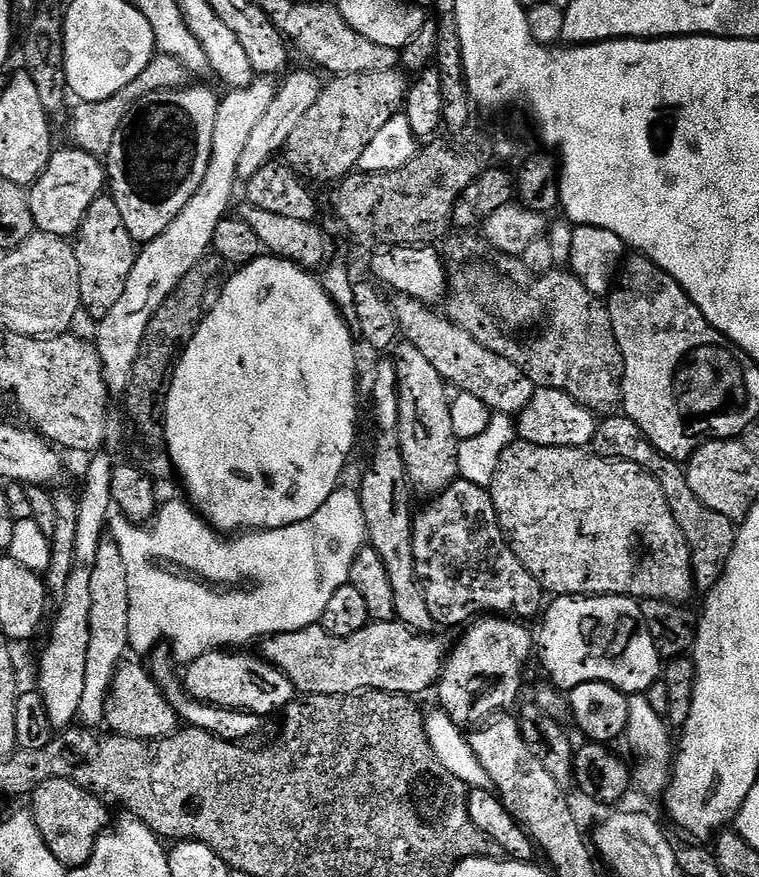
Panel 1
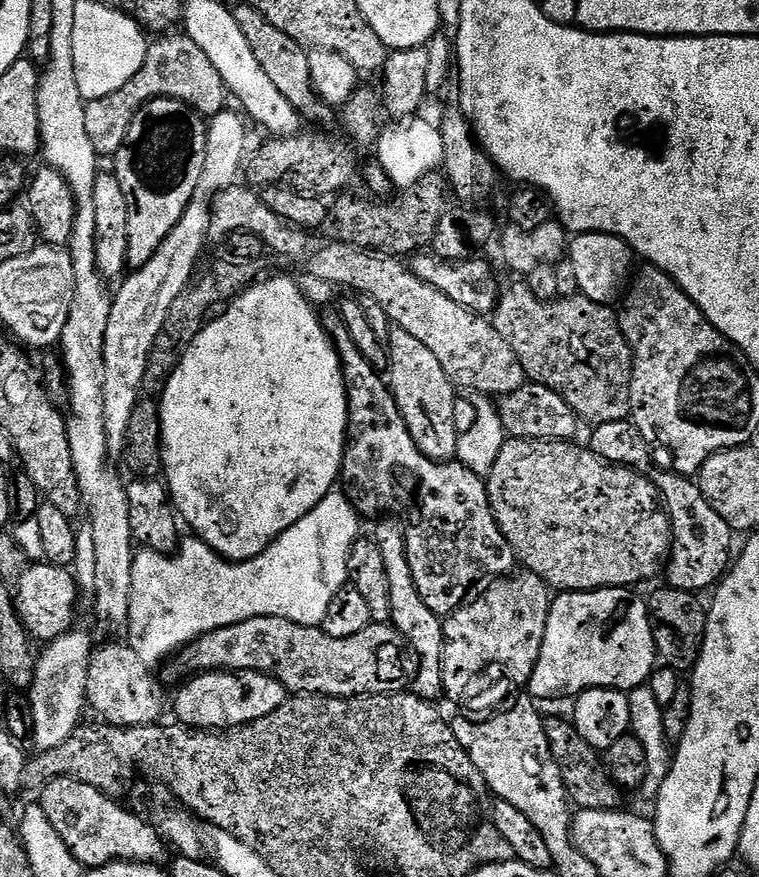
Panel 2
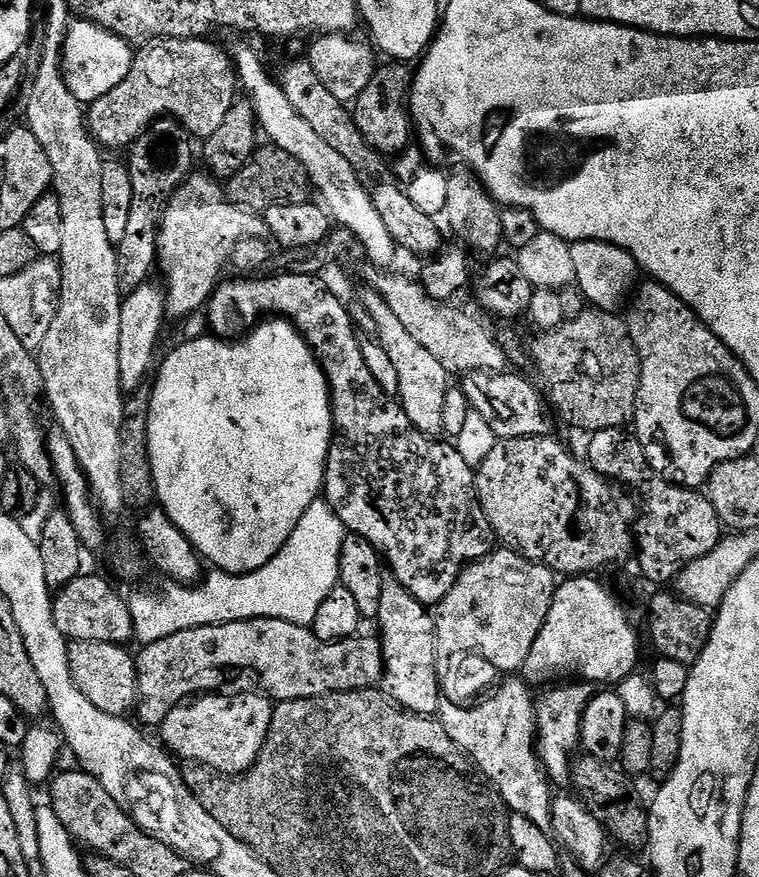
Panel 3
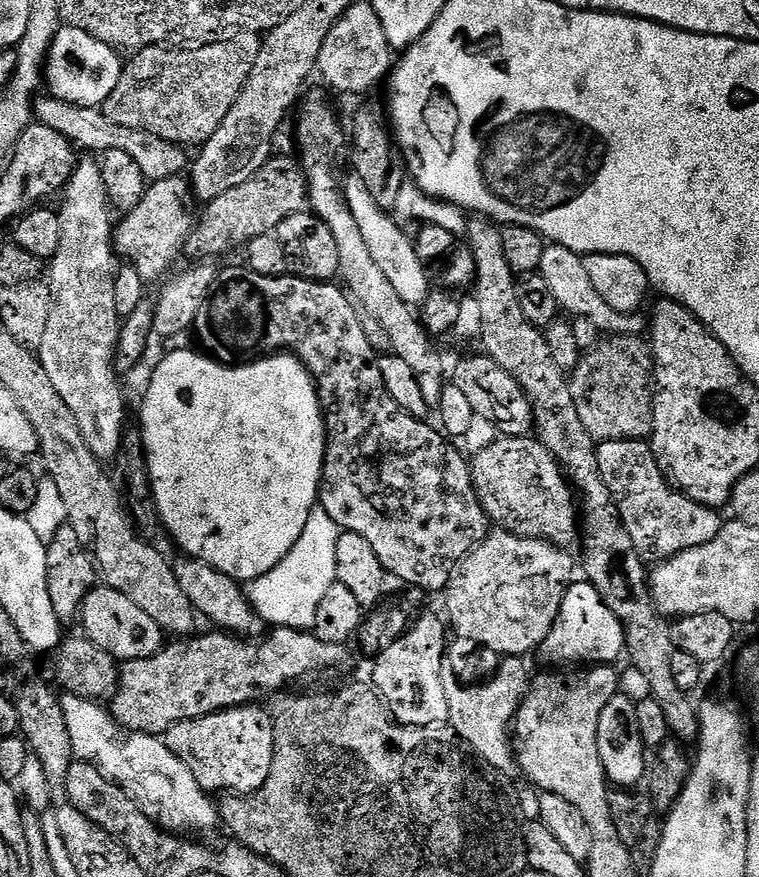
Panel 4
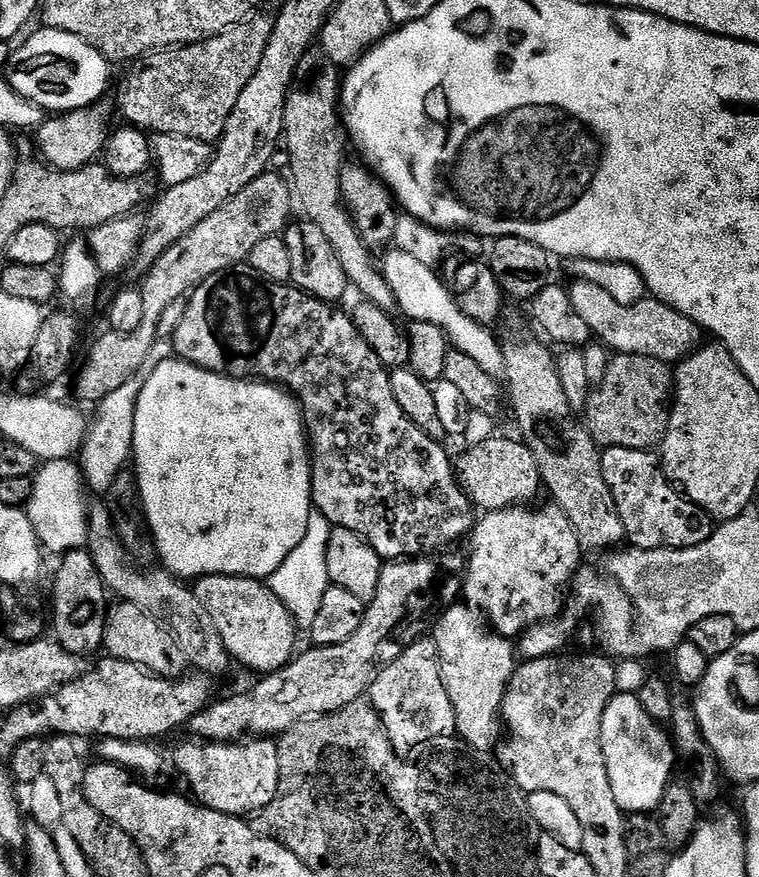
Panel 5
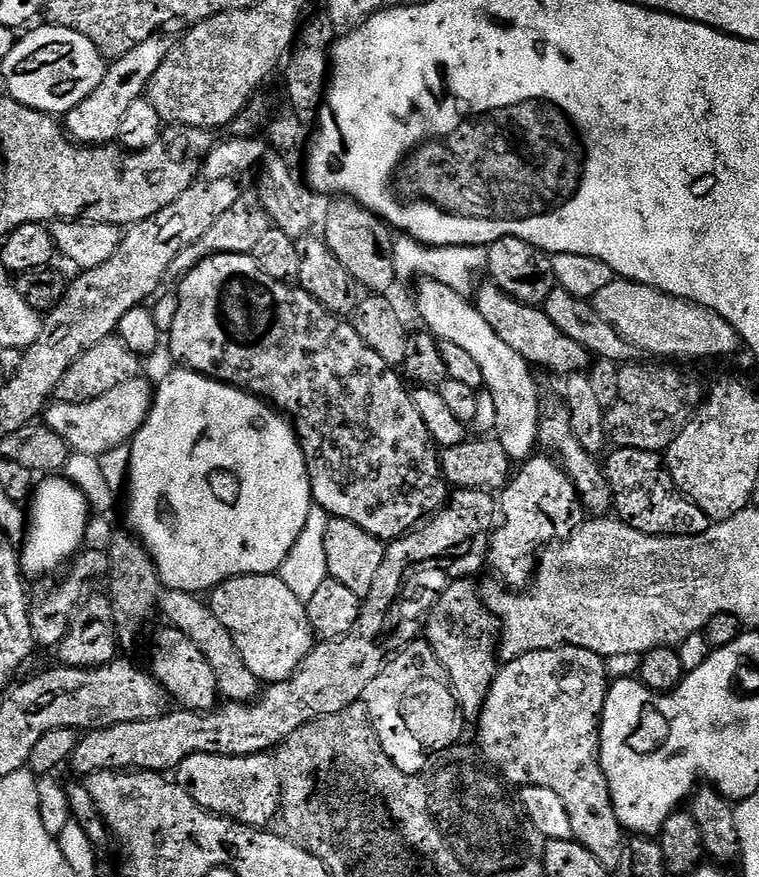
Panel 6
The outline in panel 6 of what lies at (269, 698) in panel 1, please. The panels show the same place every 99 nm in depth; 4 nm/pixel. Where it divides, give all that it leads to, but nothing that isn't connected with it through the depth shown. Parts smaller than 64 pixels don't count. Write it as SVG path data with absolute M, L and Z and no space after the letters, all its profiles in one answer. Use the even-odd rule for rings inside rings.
M190 754L175 769L174 779L198 806L249 828L264 828L277 819L280 810L282 782L280 771L271 755L215 756L214 754Z

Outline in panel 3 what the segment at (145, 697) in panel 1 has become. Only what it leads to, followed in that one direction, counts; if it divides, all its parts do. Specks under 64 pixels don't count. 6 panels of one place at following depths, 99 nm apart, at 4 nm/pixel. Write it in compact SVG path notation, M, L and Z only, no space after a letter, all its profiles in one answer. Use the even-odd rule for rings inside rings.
M74 640L68 646L70 670L78 690L82 690L98 710L111 716L127 717L136 707L136 662L128 650L118 644L97 640Z

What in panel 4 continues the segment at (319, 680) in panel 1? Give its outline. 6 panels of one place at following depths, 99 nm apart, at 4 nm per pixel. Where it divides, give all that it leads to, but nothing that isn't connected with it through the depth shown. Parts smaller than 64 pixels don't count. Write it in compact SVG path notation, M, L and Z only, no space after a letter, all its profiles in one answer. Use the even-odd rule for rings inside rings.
M273 627L272 632L259 638L244 639L223 630L208 630L205 636L193 635L169 643L163 652L142 658L123 661L118 672L118 687L110 700L112 719L128 732L163 737L170 726L194 718L209 716L212 712L225 712L227 708L242 708L245 704L264 702L267 696L283 690L287 684L296 684L315 672L328 672L340 668L348 660L348 648L342 644L322 642L311 631L298 628Z

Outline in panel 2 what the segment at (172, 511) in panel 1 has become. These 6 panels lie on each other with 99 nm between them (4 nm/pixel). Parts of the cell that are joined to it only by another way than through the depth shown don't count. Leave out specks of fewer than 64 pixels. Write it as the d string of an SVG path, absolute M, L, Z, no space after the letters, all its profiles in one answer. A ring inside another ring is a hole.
M333 490L314 506L314 510L310 510L310 514L294 522L290 530L283 532L253 560L225 560L199 538L185 539L174 555L137 551L134 556L134 602L128 611L126 642L134 654L142 658L142 662L149 666L160 666L198 638L250 618L273 616L311 628L323 625L326 609L330 607L330 602L334 602L334 594L341 592L348 584L348 559L350 550L361 539L360 523L360 513L343 491Z

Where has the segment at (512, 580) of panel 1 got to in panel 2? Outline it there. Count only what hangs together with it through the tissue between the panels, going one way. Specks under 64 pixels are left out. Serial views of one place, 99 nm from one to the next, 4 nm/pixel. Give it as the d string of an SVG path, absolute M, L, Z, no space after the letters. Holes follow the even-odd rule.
M332 314L328 317L325 315L322 323L340 355L348 395L348 434L344 446L344 465L340 467L342 491L361 517L380 516L383 512L397 512L404 516L402 531L414 586L418 586L422 602L426 602L436 616L447 618L469 599L468 587L471 584L479 580L488 582L493 578L503 578L518 564L516 552L508 545L508 539L502 534L492 513L485 477L474 474L474 470L459 462L426 458L426 454L418 450L414 438L410 438L410 430L398 410L396 399L392 397L391 387L385 377L383 380L380 377L383 375L372 367L362 350L358 350L344 321L339 315Z

